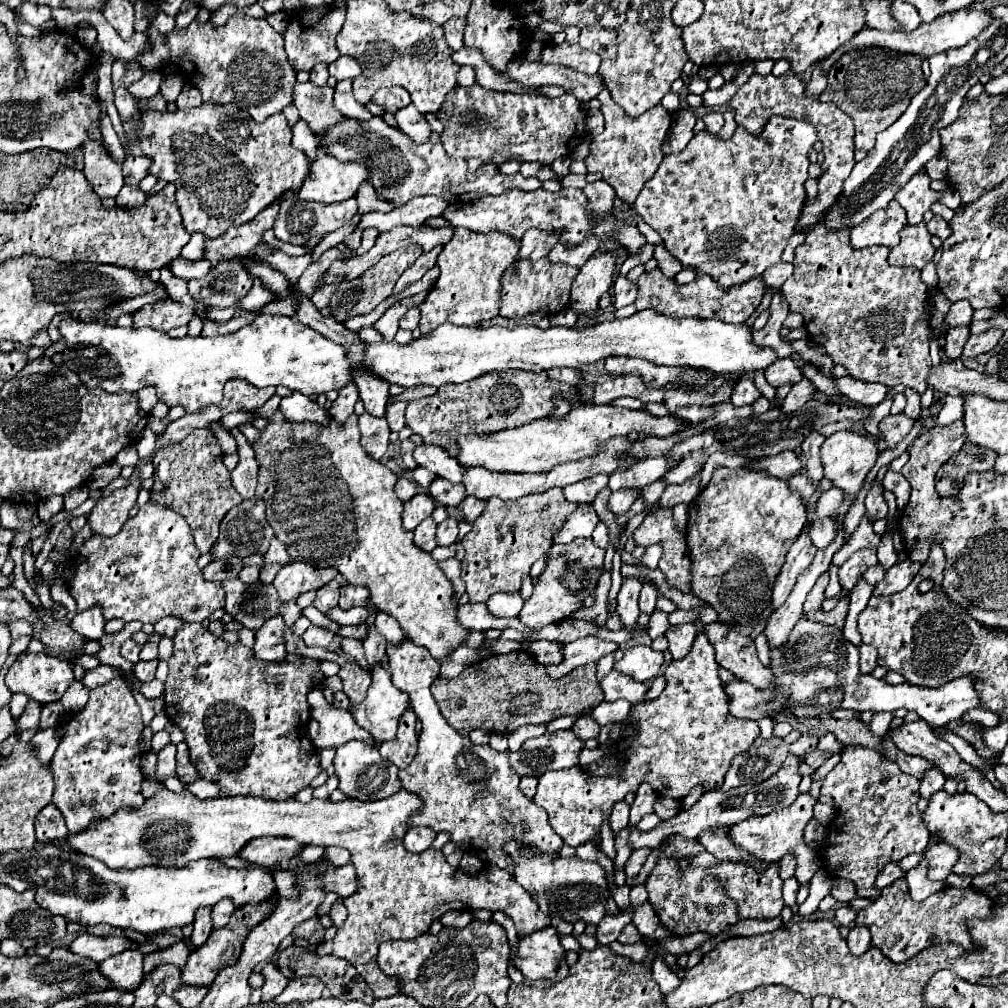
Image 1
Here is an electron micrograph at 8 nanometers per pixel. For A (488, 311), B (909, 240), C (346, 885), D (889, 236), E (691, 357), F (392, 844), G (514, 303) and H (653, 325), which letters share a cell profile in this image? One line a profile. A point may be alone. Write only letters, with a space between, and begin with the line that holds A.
A
B
C
D
E H
F
G

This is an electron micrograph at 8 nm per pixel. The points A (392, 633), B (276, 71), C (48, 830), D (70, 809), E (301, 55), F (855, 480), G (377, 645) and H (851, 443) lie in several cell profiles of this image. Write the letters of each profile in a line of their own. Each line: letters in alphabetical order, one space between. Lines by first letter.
A
B
C
D
E
F H
G

